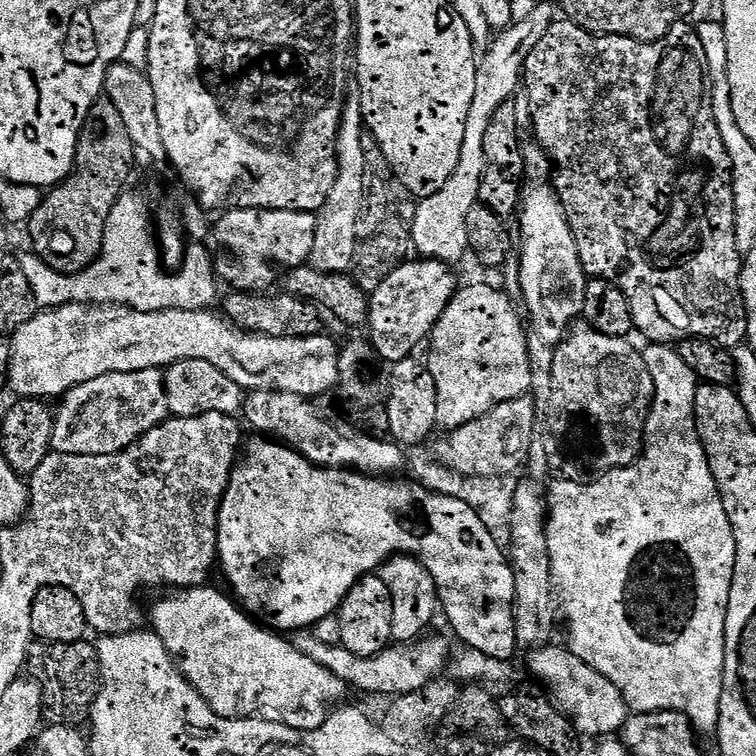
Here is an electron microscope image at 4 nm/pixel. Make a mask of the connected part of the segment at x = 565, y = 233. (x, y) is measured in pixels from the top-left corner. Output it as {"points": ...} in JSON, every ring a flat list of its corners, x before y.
{"points":[[543,182,532,186,529,192,527,190,519,218,520,238,524,242,524,246,518,250,520,288,524,291,524,300,529,310,541,316,550,327,560,328,568,323,571,325,583,313,590,277,584,271,576,234,568,224,568,214,555,187]]}

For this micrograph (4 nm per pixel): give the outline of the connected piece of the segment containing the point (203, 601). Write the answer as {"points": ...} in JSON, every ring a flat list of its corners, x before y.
{"points":[[208,587,173,591,165,595,168,596,165,600,158,601,152,612,150,608,151,631,165,643,166,650,175,660,184,678,199,695,212,699,215,710,227,718,282,723,298,729,300,733,320,728,328,719,330,709,341,703,339,700,346,691,343,681,326,666,314,662,314,658,302,654,302,650,298,650,291,639,257,623,247,611,238,607,237,601,231,595,223,596,218,589]]}

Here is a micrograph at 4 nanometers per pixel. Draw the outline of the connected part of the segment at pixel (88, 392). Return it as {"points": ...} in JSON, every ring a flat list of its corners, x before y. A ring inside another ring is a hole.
{"points":[[158,368,138,370,126,374,106,374,90,382,82,382,64,393,59,401,60,409,54,412,52,439,57,453,62,455,114,455,124,452,132,444,137,444,150,429,169,419,167,386,164,372]]}

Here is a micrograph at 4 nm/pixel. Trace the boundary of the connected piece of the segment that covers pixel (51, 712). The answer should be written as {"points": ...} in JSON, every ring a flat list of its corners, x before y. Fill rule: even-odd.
{"points":[[86,640,35,641,28,648,27,666,29,677,42,687,46,714,53,723,80,726,87,721,100,680,99,656,93,643,88,644]]}

